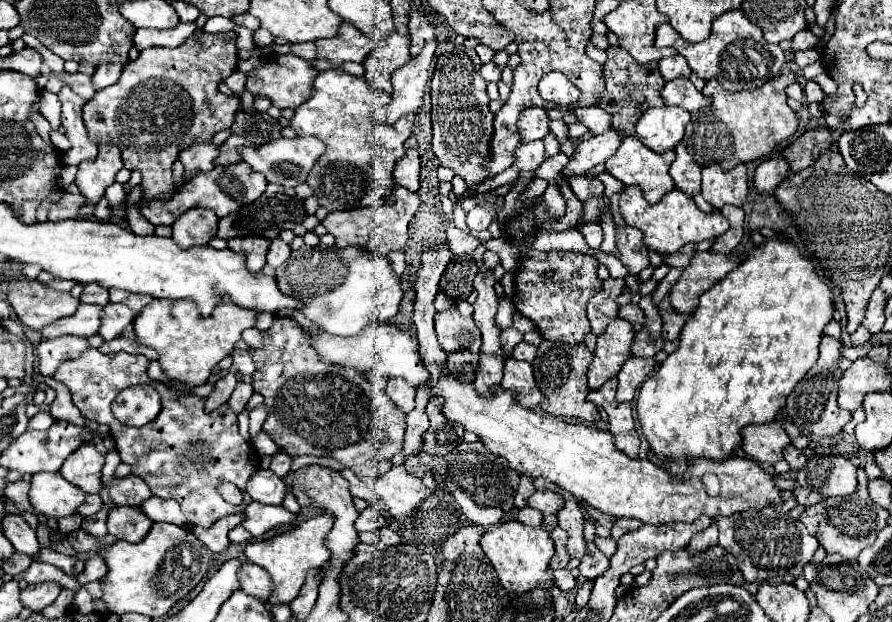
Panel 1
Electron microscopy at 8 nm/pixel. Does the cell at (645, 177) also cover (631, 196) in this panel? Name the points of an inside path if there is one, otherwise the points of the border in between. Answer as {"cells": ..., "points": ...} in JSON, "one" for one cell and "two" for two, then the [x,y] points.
{"cells":"two","points":[[625,185],[639,185],[645,200],[649,204],[657,204],[665,194],[668,194],[676,187]]}

